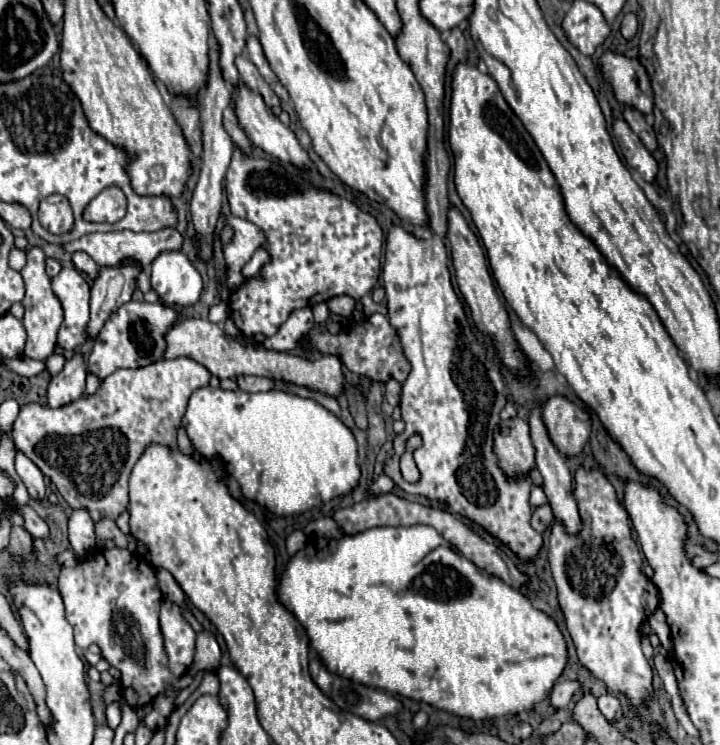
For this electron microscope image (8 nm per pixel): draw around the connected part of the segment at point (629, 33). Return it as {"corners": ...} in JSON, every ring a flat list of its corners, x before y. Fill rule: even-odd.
{"corners":[[626,14,626,16,624,16,620,32,622,32,622,36,624,36,628,42,636,36,636,32,638,32,638,20,636,20,634,14]]}

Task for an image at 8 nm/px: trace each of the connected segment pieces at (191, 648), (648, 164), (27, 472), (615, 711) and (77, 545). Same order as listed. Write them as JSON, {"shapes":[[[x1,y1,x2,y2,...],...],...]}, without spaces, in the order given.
{"shapes":[[[164,600,160,608,160,628,164,636,164,650,174,678,180,678,190,668,196,652,196,630,182,616,180,606]],[[614,120,614,138,622,150,622,156,626,158,626,164,636,170,642,180,652,184,658,172,658,164,624,120]],[[16,452,16,472,20,476,20,480,24,482,28,494,32,500,36,502,44,502,46,500,46,482,44,482,44,474,38,470,38,466,28,460,22,452]],[[604,694,598,698,598,708,604,714,604,718,608,720,620,720,622,718,622,706,618,696,614,694]],[[86,508,72,510,68,518,68,540,78,556,86,556,96,546,94,536,94,520,90,518]]]}

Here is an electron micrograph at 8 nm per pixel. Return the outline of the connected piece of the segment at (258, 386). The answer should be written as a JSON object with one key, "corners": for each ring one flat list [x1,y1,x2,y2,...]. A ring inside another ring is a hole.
{"corners":[[242,376,238,378,238,384,242,386,242,390,248,390,248,392,266,392,274,388,274,380,262,378,262,376]]}

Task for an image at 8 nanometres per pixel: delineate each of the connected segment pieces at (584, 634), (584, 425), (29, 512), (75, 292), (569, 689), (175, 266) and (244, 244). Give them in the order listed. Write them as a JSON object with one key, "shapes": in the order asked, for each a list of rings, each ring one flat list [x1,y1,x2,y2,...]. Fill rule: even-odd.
{"shapes":[[[578,466,574,480,582,528,578,534,568,534,556,520,548,542,560,608,582,666,604,680,610,690,624,692,632,704,640,704,652,690,652,668,642,654,640,626,660,606,658,588,640,570,642,552,632,540,628,514,618,502,608,476,600,468,586,470]],[[554,394,542,408,548,434,562,454,580,454,590,436,590,414,566,396]],[[18,506,18,512,24,516,24,530,30,532,34,538,46,538,48,536,48,524,34,512,32,506]],[[62,268,62,272,52,278,52,290,64,308,64,322,58,330,58,346,74,352,90,340,86,332,90,320,90,286,76,268]],[[560,680,554,686,552,694,550,694,550,704,554,708,566,708,568,702,572,700,574,692,578,692,578,690,580,690,580,682,578,680]],[[170,250,152,262,152,288,166,304,190,306,200,298,202,276,182,250]],[[228,215,225,221,227,225,234,228,234,238,224,248,228,286,230,286,230,290,234,290,244,282,244,276,240,274,240,270,252,258,254,250,260,244,264,244,264,234,262,234,262,230,258,226,250,224,248,220]]]}

